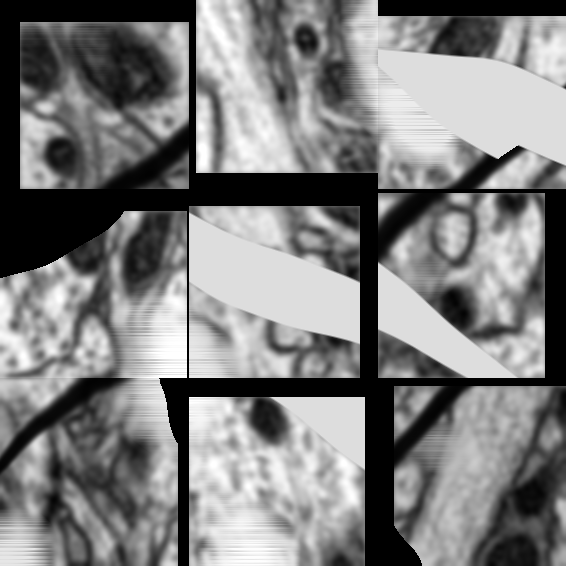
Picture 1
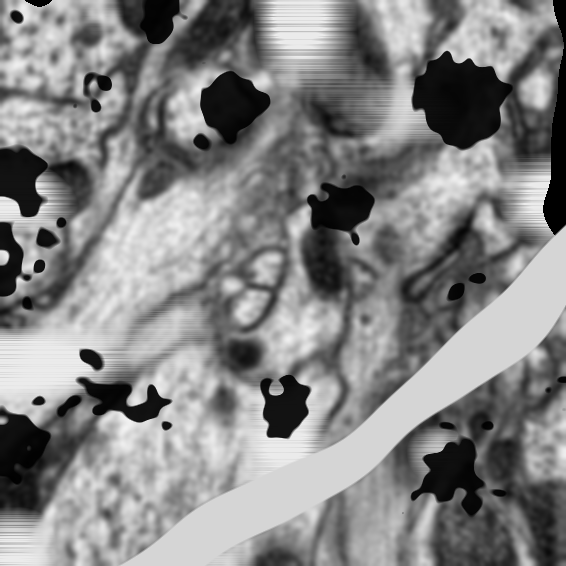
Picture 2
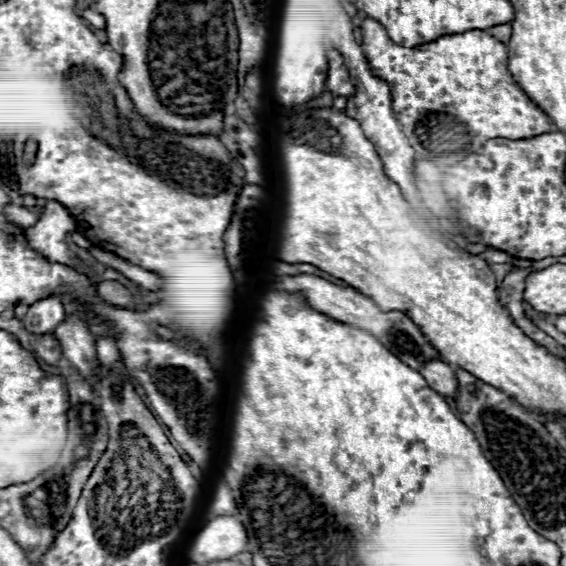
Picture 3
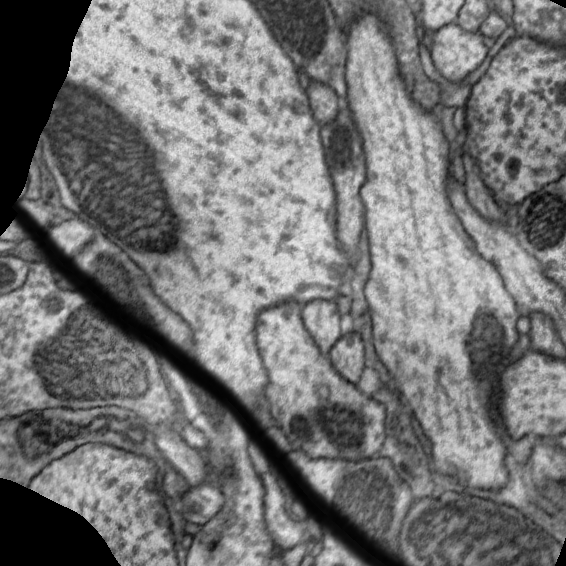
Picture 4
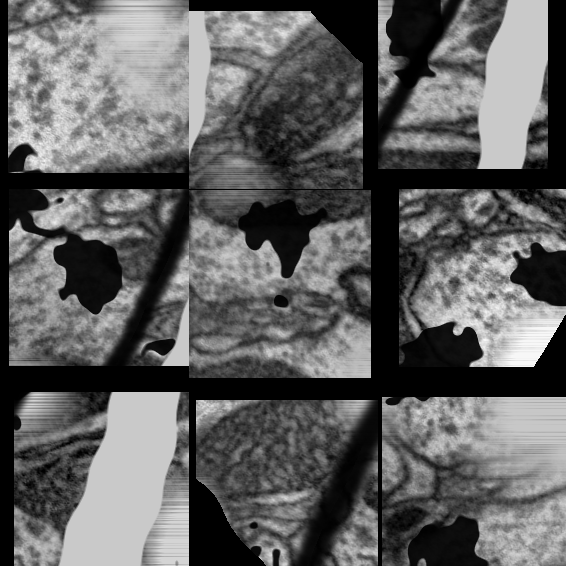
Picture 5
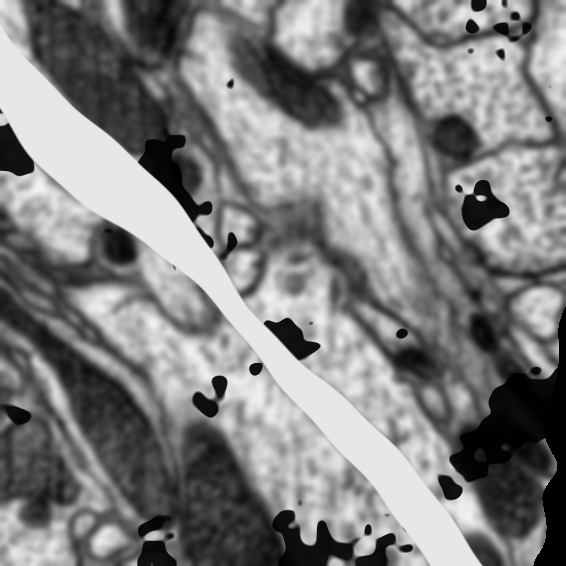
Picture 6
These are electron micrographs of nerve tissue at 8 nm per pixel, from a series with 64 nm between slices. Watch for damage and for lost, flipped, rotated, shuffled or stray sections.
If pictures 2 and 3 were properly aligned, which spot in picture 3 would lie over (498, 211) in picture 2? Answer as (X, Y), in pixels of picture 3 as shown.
(40, 208)

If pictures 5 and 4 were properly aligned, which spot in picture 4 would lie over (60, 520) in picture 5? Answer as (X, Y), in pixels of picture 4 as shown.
(71, 348)

